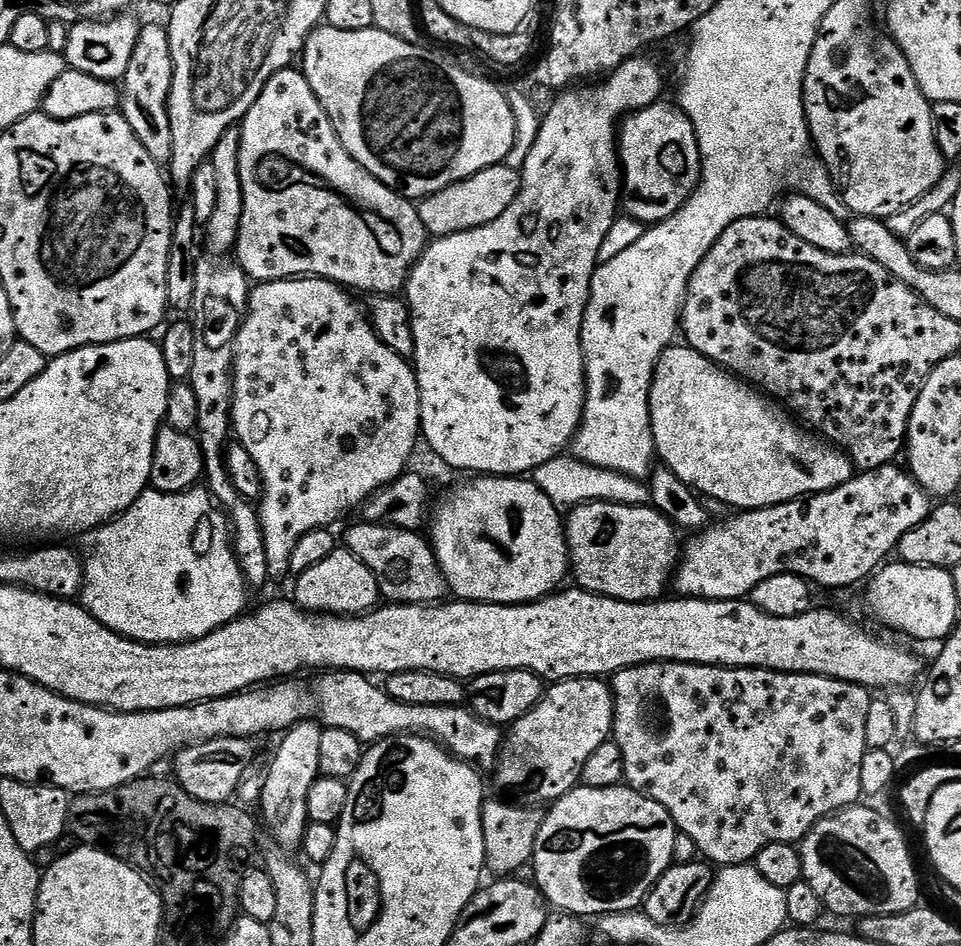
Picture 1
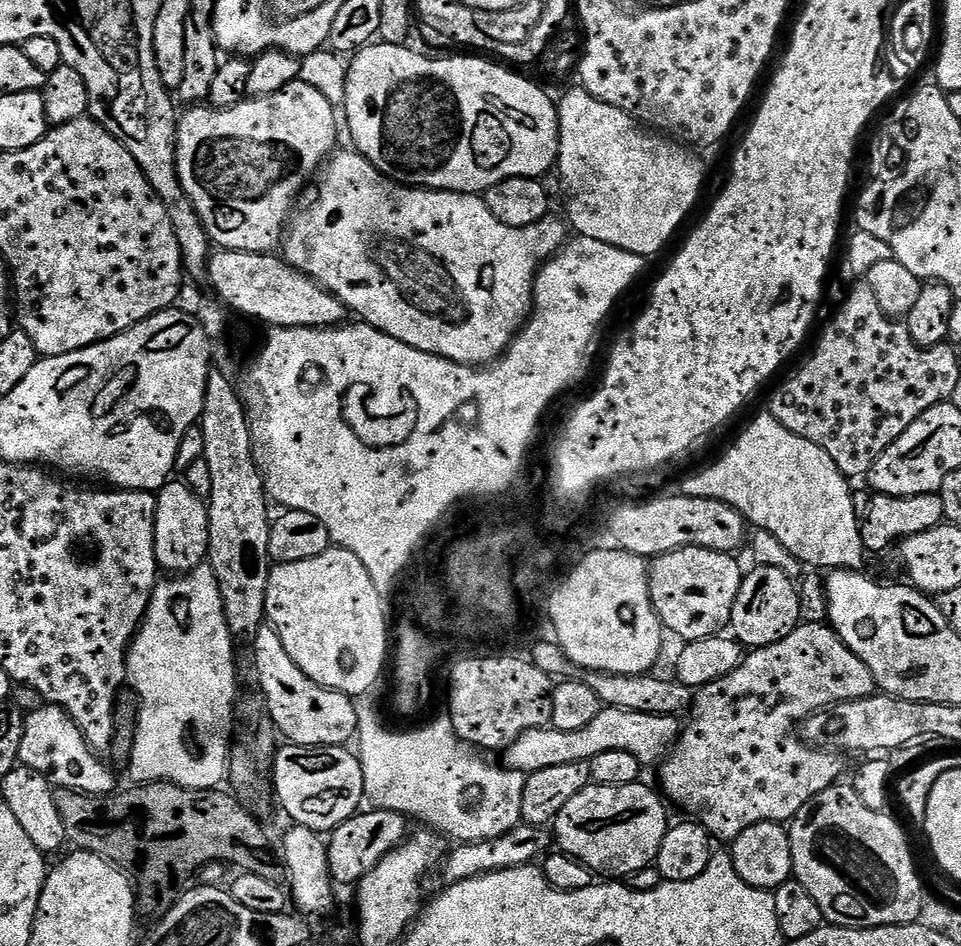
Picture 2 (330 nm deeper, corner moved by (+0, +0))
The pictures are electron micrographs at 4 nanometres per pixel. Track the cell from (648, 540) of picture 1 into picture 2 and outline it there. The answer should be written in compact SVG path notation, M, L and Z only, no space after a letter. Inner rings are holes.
M679 548L655 557L648 570L648 585L654 610L660 616L660 622L669 633L681 636L681 641L697 640L723 633L729 627L732 618L734 598L742 579L740 564L735 555L715 552L709 548Z

